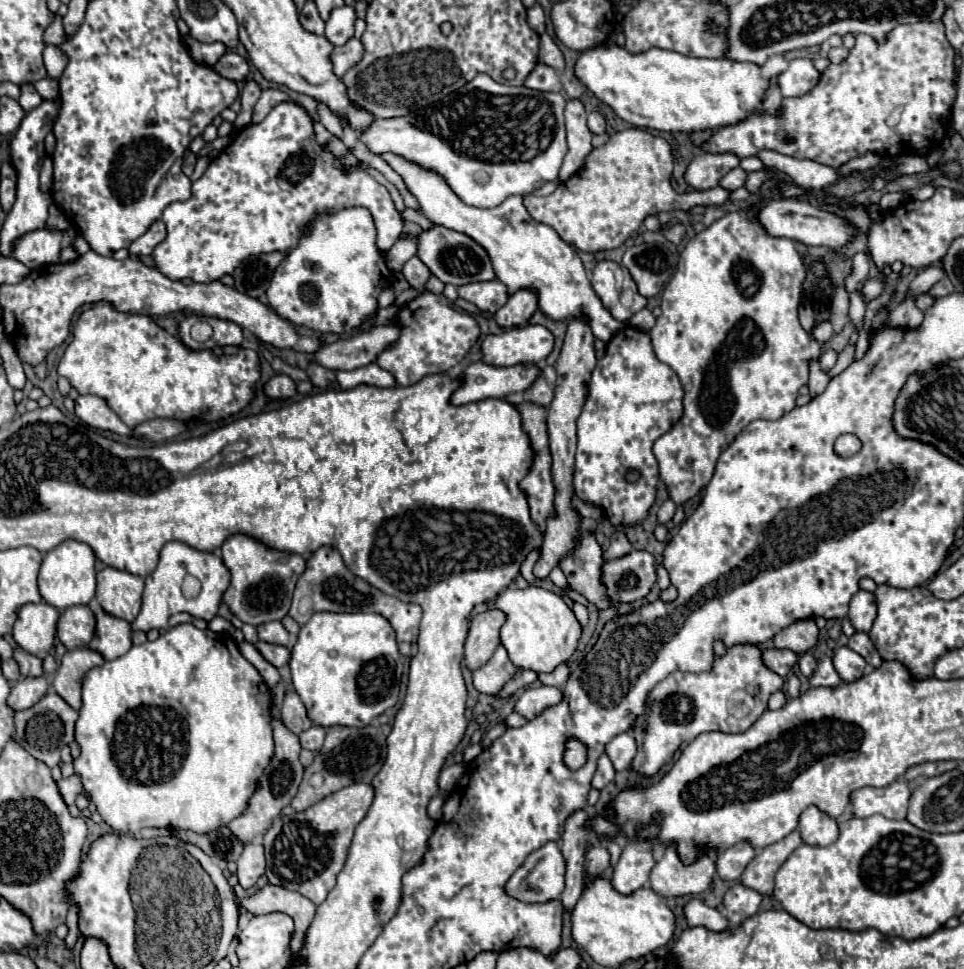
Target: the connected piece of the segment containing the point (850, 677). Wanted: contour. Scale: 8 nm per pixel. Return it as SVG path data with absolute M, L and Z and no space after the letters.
M841 647L841 649L835 651L833 665L835 665L839 677L841 677L843 681L847 681L847 683L859 679L859 677L865 675L867 669L869 669L869 667L867 667L867 661L865 661L859 653L855 653L853 649L849 649L849 647Z

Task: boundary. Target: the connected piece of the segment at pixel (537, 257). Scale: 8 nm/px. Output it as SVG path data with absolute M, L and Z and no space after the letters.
M387 153L383 155L383 159L405 179L407 189L417 197L427 219L473 237L489 253L497 279L507 285L509 295L517 293L519 289L535 291L539 297L539 309L547 317L555 321L565 321L569 317L583 319L591 327L595 339L601 339L603 343L607 343L617 331L625 327L625 323L617 321L595 295L577 251L569 243L565 243L551 227L537 223L525 209L521 195L509 197L493 209L469 207L449 189L445 179L441 179L437 173L425 171L399 155Z

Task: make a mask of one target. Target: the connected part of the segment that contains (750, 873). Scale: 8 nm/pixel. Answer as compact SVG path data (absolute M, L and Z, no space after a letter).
M799 831L789 833L785 839L761 849L741 875L741 883L761 895L773 897L773 877L785 859L801 845Z

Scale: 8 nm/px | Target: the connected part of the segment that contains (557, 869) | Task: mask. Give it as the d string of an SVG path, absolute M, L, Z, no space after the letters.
M549 841L529 853L523 865L509 877L505 891L525 903L545 903L559 899L565 889L565 859L557 843Z

